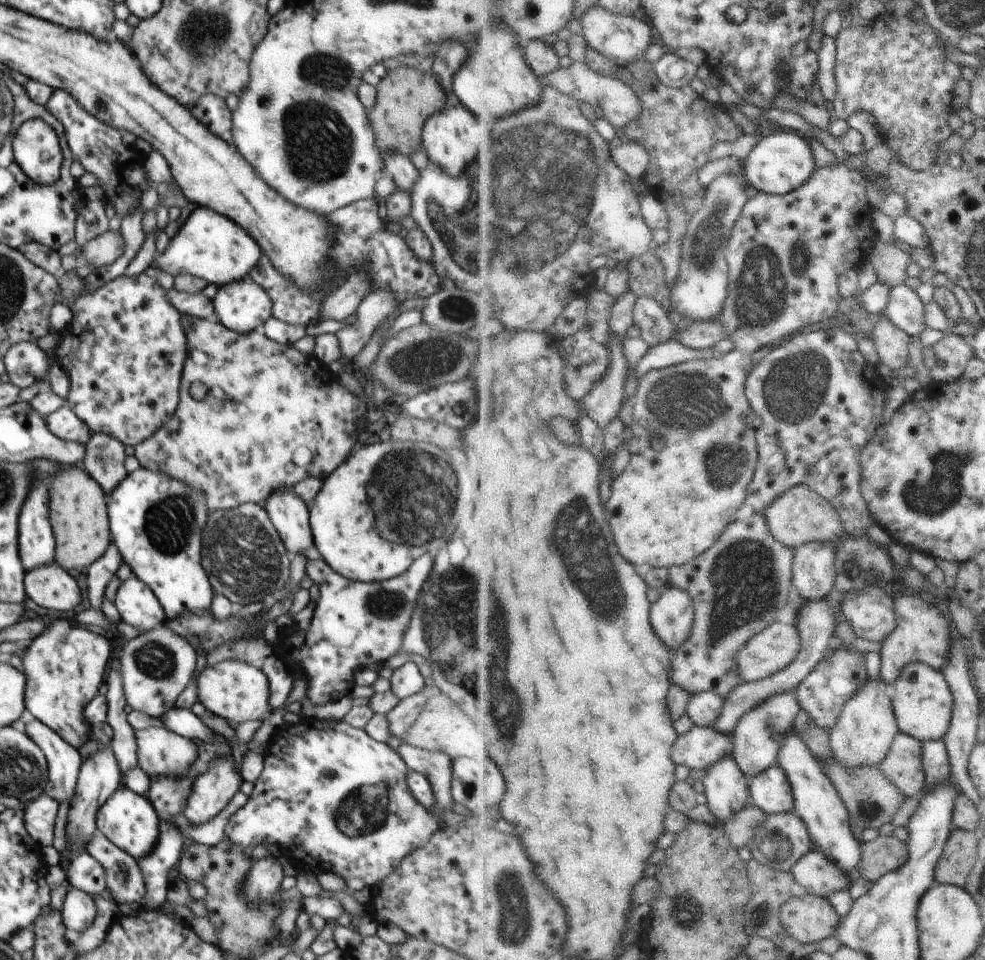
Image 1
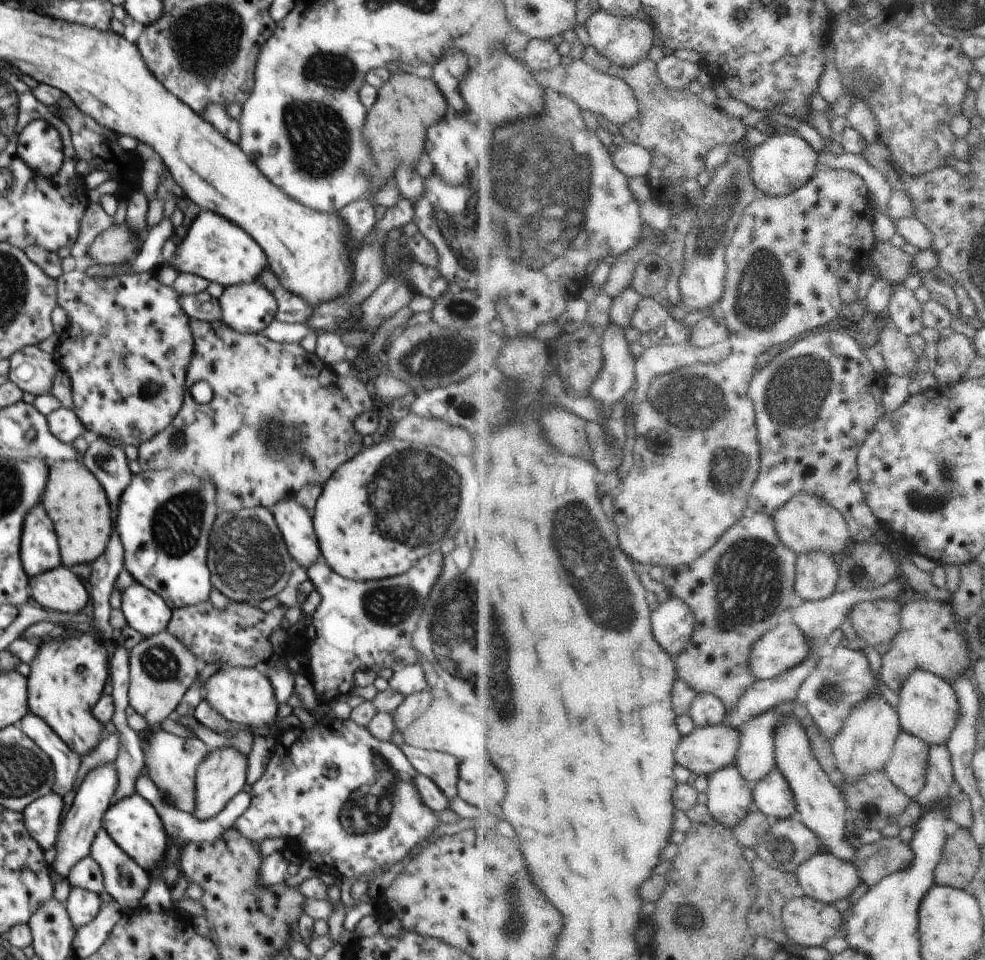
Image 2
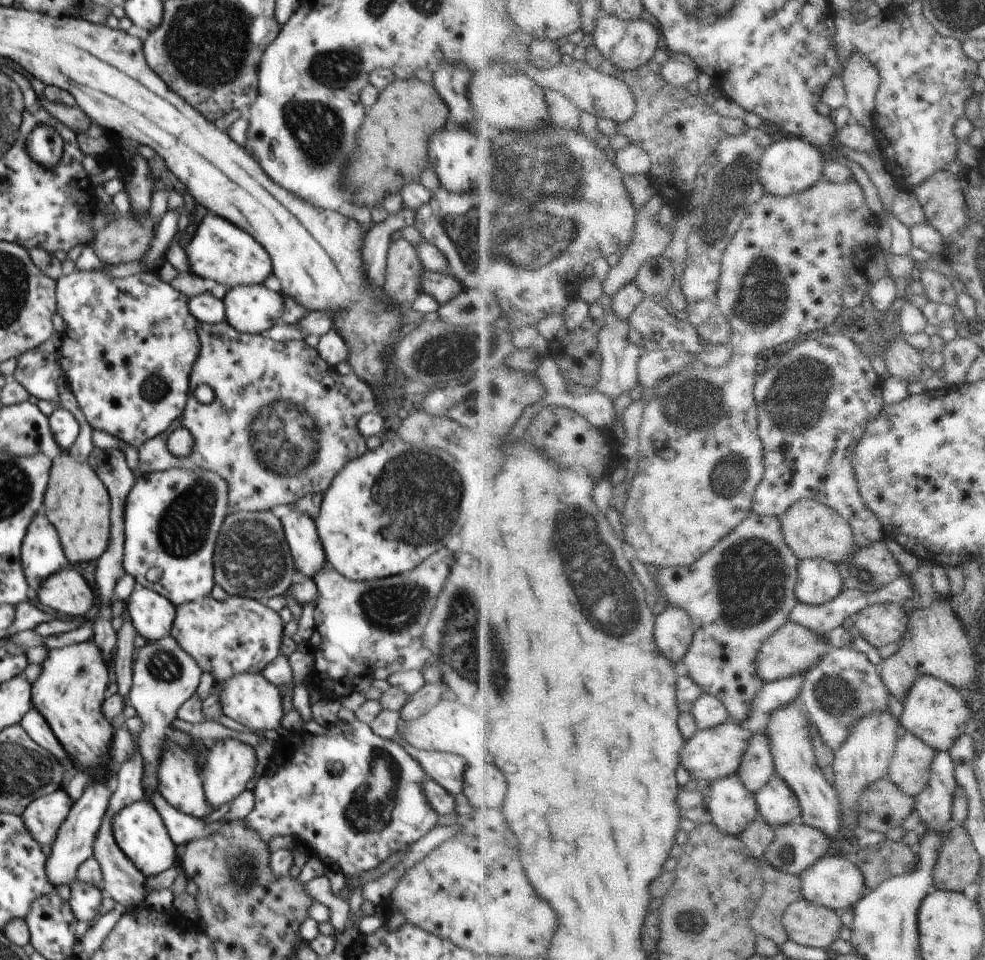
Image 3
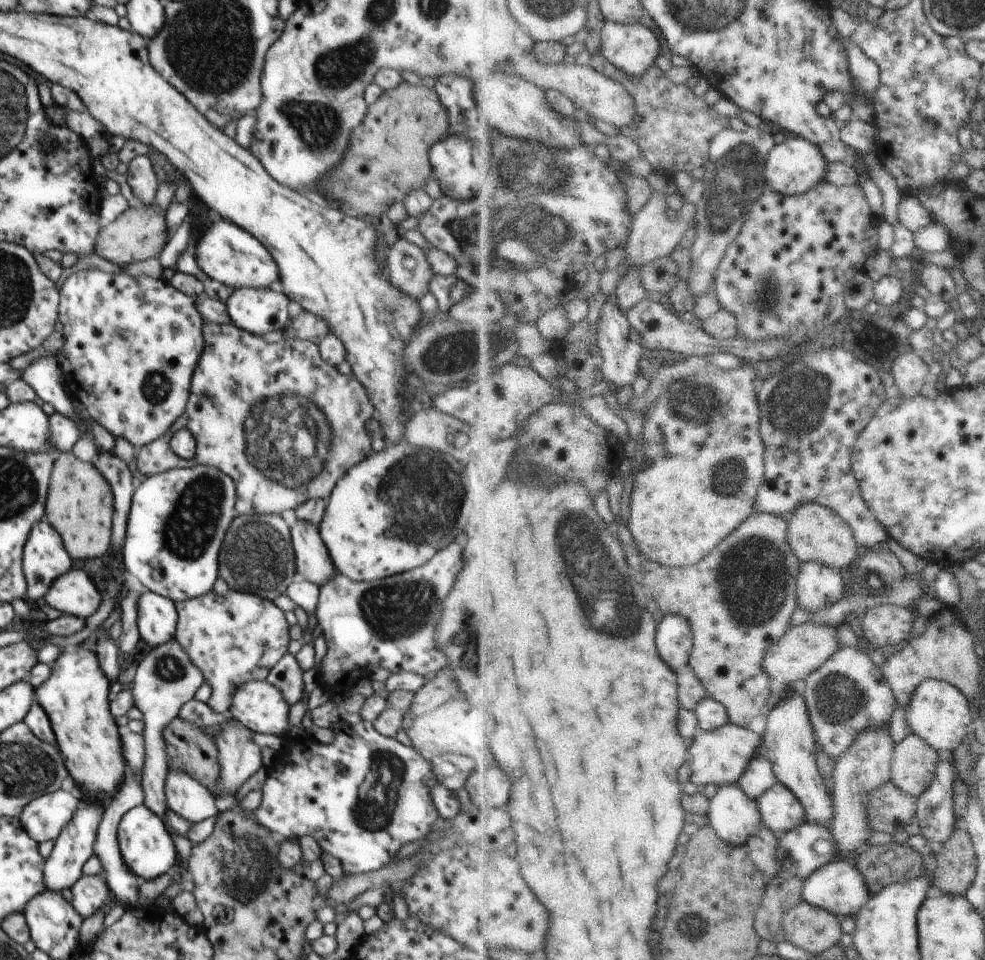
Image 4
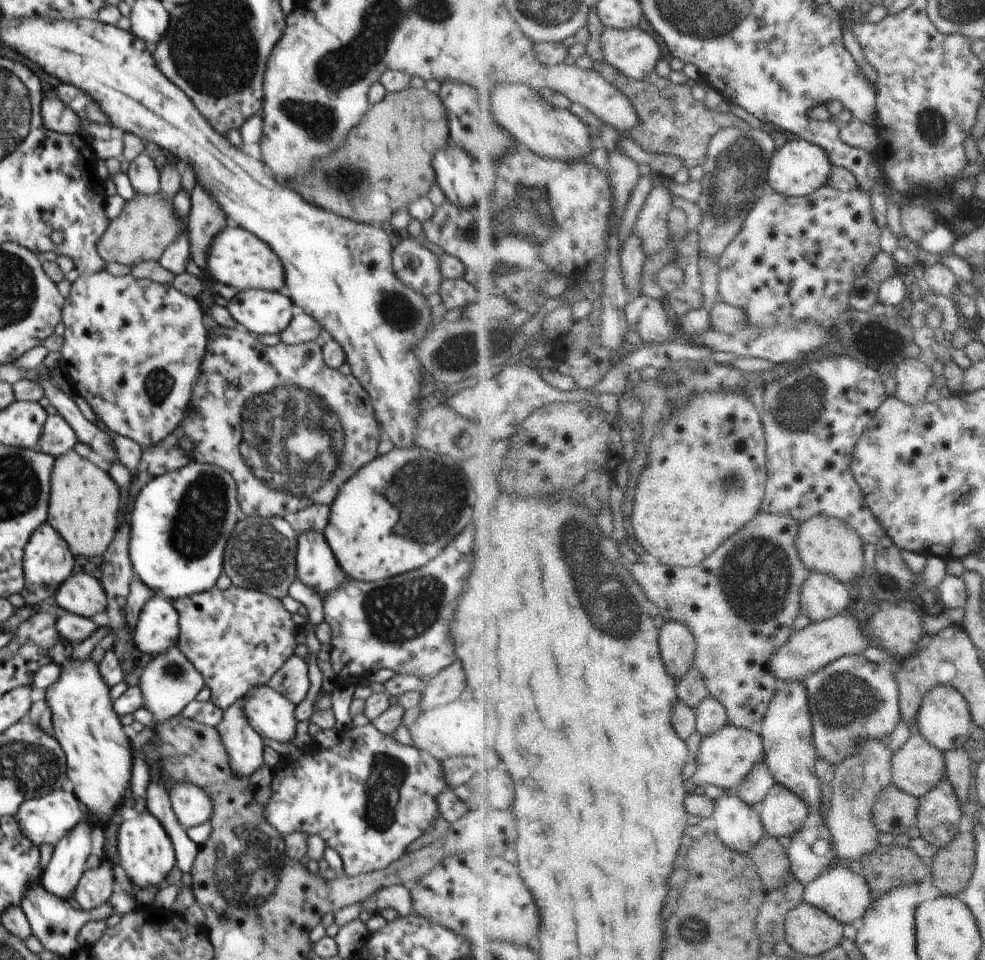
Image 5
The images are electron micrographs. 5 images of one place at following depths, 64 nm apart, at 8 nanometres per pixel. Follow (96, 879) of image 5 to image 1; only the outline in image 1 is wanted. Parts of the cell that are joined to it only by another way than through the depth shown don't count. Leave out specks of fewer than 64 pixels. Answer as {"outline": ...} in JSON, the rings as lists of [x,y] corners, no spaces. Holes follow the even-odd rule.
{"outline":[[[69,886],[61,913],[66,928],[82,934],[94,922],[97,906],[90,893]]]}

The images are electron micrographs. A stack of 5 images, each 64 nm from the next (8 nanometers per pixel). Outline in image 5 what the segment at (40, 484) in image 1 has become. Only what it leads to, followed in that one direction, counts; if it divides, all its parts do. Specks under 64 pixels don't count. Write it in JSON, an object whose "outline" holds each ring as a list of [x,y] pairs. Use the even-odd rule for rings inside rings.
{"outline":[[[48,522],[41,524],[28,539],[23,550],[23,571],[25,588],[20,594],[24,599],[22,607],[40,607],[46,599],[54,598],[59,586],[74,574],[75,556],[68,543]]]}

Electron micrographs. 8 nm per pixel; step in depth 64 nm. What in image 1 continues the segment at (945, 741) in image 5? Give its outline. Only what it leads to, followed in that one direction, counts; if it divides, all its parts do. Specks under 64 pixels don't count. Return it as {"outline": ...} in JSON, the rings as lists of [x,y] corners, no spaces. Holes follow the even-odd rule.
{"outline":[[[926,663],[911,664],[899,678],[898,684],[892,687],[892,696],[902,731],[922,742],[944,740],[953,720],[954,699],[949,681],[942,672]]]}

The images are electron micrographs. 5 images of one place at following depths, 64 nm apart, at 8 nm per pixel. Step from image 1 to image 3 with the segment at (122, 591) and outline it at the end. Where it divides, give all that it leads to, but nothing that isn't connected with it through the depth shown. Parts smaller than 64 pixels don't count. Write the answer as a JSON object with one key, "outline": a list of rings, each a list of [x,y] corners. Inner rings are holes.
{"outline":[[[144,587],[132,591],[125,602],[133,627],[148,642],[156,642],[171,634],[176,609],[168,598]]]}

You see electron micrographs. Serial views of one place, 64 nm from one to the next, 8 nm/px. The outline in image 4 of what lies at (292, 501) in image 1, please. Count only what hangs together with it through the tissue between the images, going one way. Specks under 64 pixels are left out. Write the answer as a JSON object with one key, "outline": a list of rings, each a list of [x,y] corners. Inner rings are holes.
{"outline":[[[298,521],[291,530],[291,537],[297,575],[318,588],[325,585],[337,571],[319,528],[312,523]]]}

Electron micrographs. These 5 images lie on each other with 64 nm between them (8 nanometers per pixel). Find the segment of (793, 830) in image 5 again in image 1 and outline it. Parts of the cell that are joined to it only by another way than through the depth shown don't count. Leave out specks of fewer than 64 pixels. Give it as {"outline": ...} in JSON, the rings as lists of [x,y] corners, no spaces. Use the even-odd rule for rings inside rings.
{"outline":[[[776,764],[752,780],[752,803],[769,815],[795,813],[795,794],[789,774]]]}

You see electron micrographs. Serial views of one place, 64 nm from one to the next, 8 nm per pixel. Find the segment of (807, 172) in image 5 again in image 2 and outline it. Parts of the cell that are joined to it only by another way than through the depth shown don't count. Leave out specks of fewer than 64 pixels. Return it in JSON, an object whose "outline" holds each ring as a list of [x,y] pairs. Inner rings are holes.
{"outline":[[[794,134],[770,137],[756,149],[753,156],[753,177],[763,194],[791,195],[808,185],[817,176],[821,168],[818,160],[820,154],[804,138]]]}

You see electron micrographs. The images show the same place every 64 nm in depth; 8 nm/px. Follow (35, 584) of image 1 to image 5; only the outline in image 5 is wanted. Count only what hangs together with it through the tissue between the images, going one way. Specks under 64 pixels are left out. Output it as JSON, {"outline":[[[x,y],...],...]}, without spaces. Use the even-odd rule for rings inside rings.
{"outline":[[[87,573],[72,574],[55,592],[59,612],[71,612],[90,619],[100,619],[107,609],[107,596],[100,581]]]}

